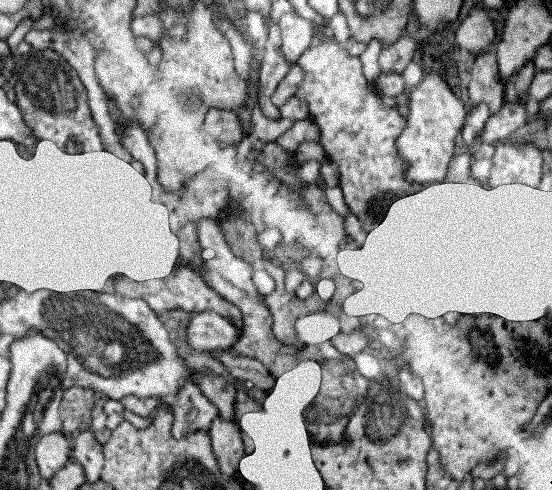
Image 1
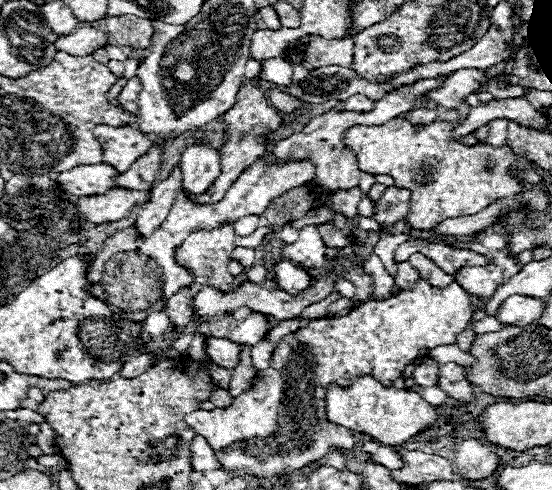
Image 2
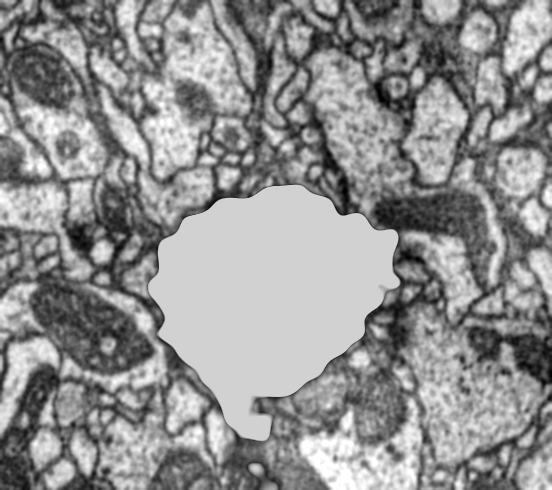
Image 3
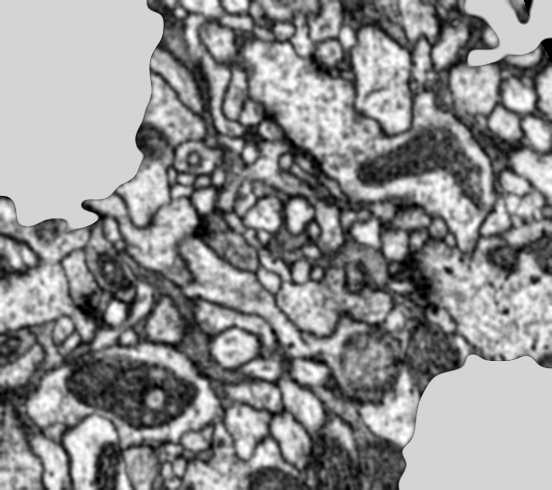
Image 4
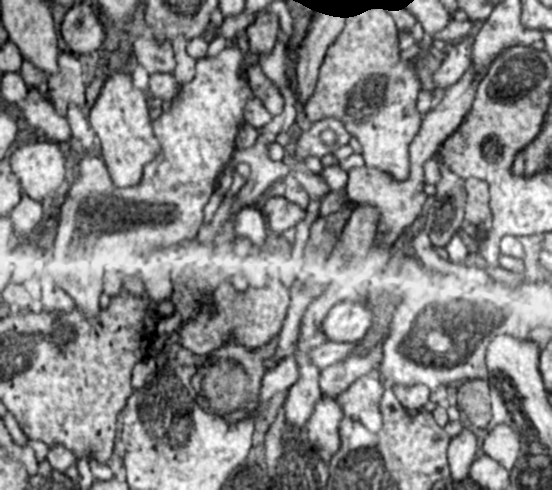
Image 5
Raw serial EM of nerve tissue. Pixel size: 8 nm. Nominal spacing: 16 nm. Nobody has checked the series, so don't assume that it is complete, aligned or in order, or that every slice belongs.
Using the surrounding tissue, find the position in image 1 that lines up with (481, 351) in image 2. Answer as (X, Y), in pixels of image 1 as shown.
(365, 29)

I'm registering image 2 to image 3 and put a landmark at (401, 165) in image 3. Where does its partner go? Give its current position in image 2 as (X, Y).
(349, 374)

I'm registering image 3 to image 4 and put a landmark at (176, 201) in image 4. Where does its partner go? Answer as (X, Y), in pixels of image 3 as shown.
(199, 168)

